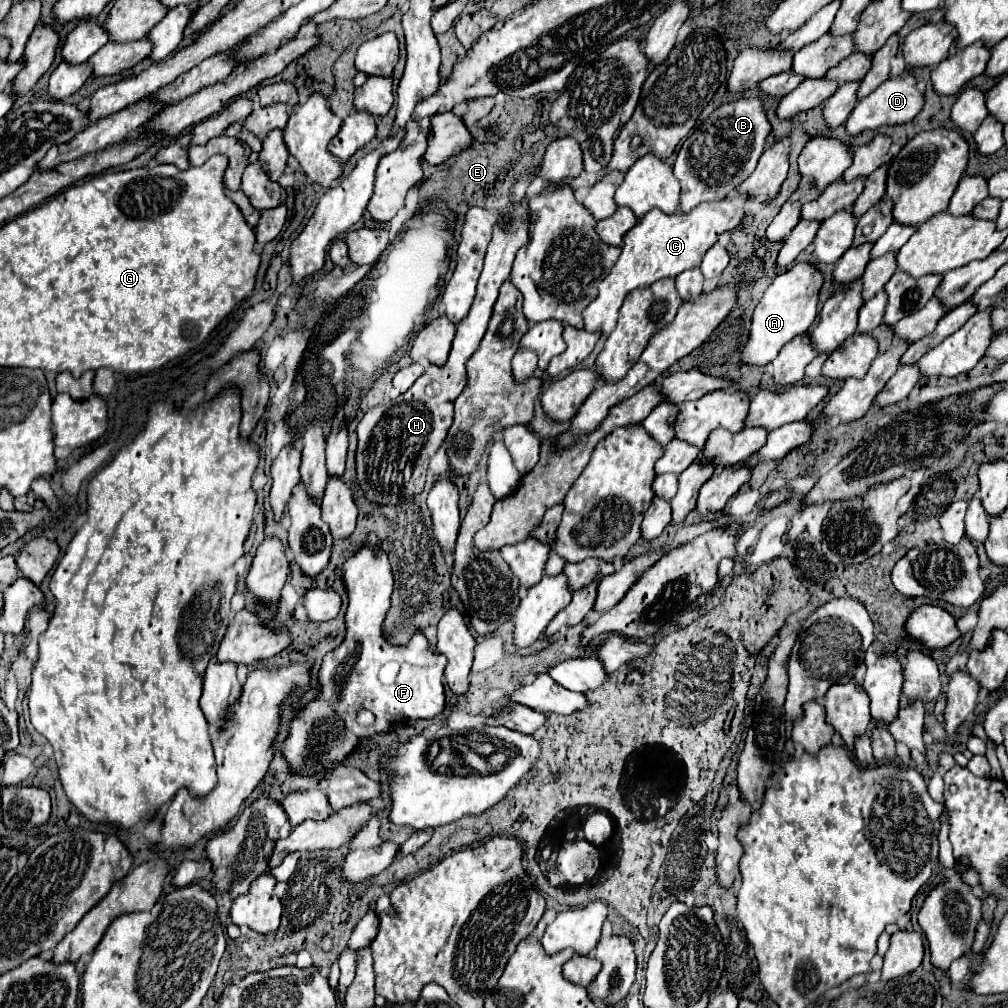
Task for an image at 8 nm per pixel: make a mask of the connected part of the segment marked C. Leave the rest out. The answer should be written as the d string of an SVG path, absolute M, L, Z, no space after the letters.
M732 191L722 201L698 205L690 213L666 215L666 213L660 213L660 209L648 211L624 235L624 241L620 247L622 249L620 259L614 263L610 275L598 285L598 297L582 311L584 329L590 333L600 333L608 337L616 327L618 311L630 291L650 287L658 279L676 277L686 269L700 267L704 253L718 241L718 237L724 231L738 227L738 223L742 221L746 213L744 209L746 201L748 197L740 195L738 191Z

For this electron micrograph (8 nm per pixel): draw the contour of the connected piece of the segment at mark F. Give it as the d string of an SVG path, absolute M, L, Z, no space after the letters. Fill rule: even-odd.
M370 535L366 545L342 569L349 600L344 617L346 637L334 651L326 653L318 673L318 697L294 713L288 737L280 747L294 775L328 771L336 763L342 763L358 747L362 737L382 733L406 719L436 717L446 707L442 685L446 657L436 655L422 633L414 635L404 647L394 647L383 636L382 623L392 591L392 569L378 539ZM362 707L376 715L372 727L360 727L356 723L356 711Z

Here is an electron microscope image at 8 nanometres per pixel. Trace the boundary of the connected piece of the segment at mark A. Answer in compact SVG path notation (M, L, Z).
M796 263L792 269L780 273L754 309L750 335L742 349L742 363L750 367L766 367L786 343L790 343L798 333L806 333L816 319L820 287L822 273L810 263Z

